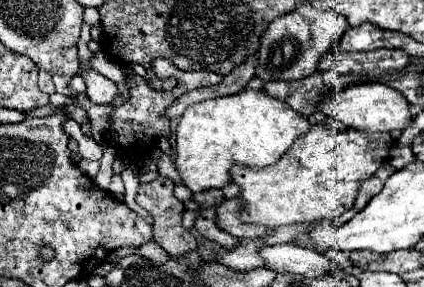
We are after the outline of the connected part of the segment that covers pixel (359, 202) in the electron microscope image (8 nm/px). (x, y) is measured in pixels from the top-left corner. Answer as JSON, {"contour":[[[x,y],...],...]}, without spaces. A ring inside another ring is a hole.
{"contour":[[[377,176],[367,178],[367,180],[361,184],[361,188],[359,188],[359,194],[357,194],[357,200],[355,200],[355,208],[361,210],[361,208],[365,206],[365,202],[369,202],[371,196],[379,194],[381,188],[383,188],[383,182],[381,182]]]}

